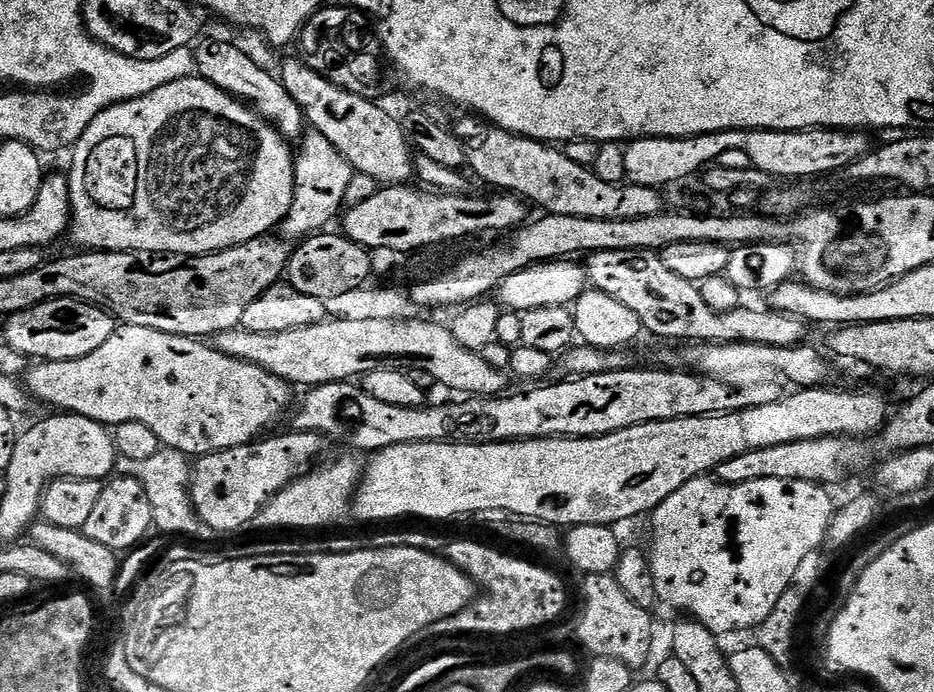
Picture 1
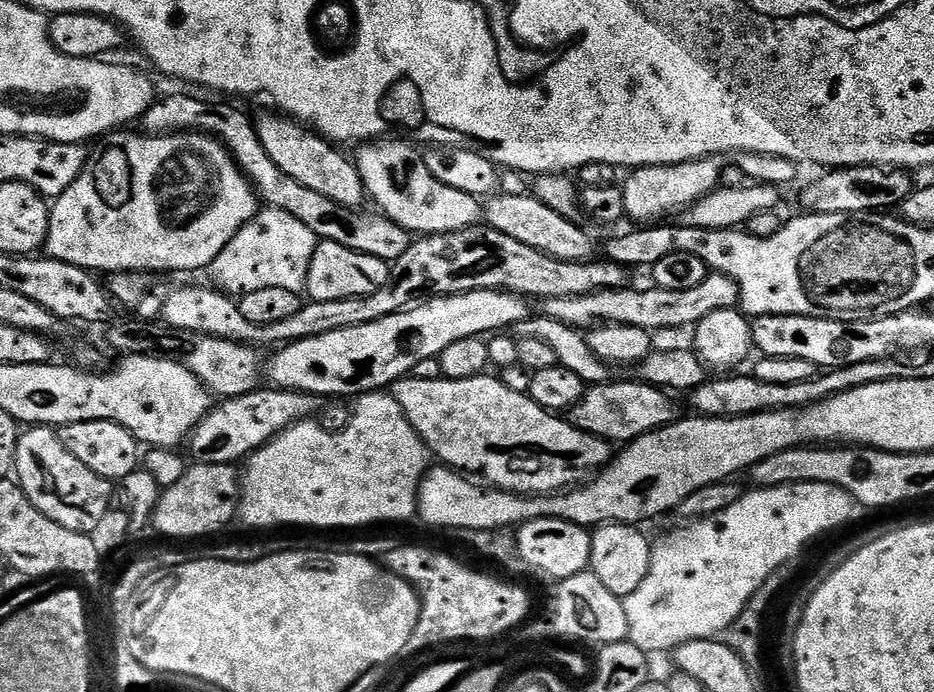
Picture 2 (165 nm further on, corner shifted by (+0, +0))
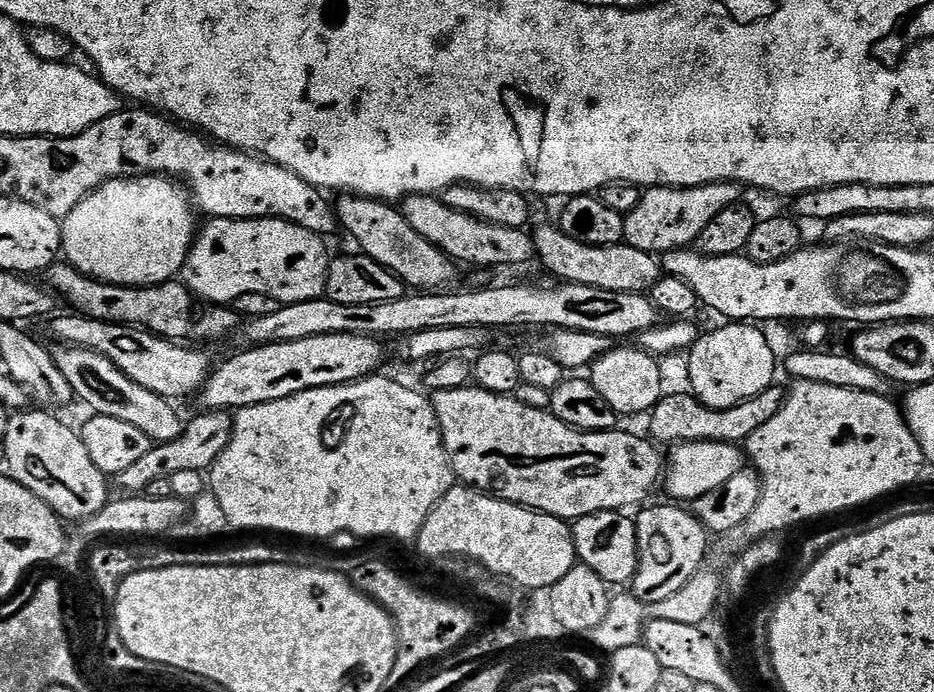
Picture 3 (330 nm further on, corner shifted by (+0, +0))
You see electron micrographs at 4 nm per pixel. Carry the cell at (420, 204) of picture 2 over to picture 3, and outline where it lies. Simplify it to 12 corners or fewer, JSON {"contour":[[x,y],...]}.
{"contour":[[433,196],[403,201],[406,222],[457,265],[537,259],[521,228],[467,216]]}

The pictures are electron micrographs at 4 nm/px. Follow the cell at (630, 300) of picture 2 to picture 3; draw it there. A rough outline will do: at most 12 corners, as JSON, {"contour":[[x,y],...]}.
{"contour":[[581,284],[480,286],[346,306],[277,307],[248,346],[315,336],[548,328],[632,336],[657,327],[644,294]]}

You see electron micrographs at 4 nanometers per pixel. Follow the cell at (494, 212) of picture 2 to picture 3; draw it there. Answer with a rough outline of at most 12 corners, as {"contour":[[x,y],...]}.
{"contour":[[548,224],[536,255],[557,281],[623,296],[662,279],[653,253],[582,246]]}

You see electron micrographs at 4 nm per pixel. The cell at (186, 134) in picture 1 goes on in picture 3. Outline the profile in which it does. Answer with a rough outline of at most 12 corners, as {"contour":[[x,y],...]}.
{"contour":[[175,179],[108,180],[62,252],[105,284],[175,281],[198,235]]}

